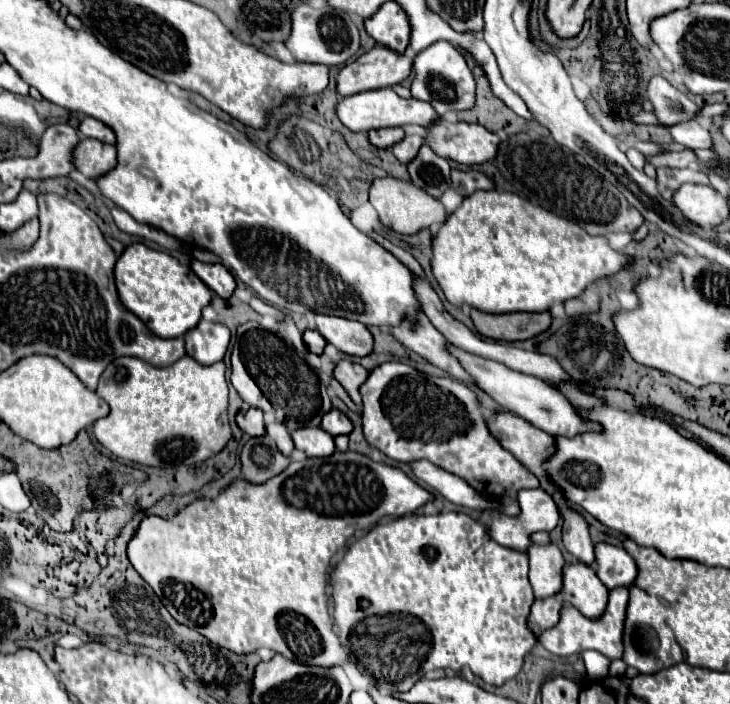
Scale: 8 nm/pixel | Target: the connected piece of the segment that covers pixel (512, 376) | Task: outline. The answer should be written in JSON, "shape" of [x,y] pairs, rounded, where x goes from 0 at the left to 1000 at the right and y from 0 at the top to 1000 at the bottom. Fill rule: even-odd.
{"shape":[[[615,489],[615,497],[621,506],[629,509],[629,514],[637,520],[637,526],[651,537],[653,548],[667,557],[675,568],[681,568],[689,580],[695,580],[697,585],[719,594],[722,599],[733,602],[736,608],[747,611],[749,616],[755,619],[790,619],[790,616],[801,616],[801,614],[823,614],[826,605],[807,597],[807,594],[799,594],[793,585],[790,585],[790,577],[785,577],[763,551],[752,548],[749,543],[744,540],[736,540],[733,534],[719,534],[714,528],[705,528],[689,517],[681,517],[675,511],[664,511],[659,506],[651,506],[651,503],[642,503],[632,494],[623,494],[621,489]]]}

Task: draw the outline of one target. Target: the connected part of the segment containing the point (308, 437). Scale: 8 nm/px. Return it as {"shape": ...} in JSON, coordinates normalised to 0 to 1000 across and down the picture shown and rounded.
{"shape":[[[410,608],[399,616],[404,636],[415,639],[421,648],[453,648],[459,642],[456,619],[442,608]]]}

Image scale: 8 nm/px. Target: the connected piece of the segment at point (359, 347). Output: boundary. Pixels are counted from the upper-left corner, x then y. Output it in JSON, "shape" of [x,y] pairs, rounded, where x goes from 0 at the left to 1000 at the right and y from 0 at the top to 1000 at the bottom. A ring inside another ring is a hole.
{"shape":[[[437,446],[432,455],[437,474],[462,497],[478,506],[503,506],[508,500],[511,477],[503,463],[445,446]]]}

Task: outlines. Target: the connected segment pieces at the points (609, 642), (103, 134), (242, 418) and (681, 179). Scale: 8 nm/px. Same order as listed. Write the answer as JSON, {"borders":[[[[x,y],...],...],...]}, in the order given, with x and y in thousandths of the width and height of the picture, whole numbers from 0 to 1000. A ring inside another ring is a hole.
{"borders":[[[[840,835],[834,841],[834,855],[829,869],[821,878],[801,878],[793,866],[785,861],[771,861],[768,864],[768,878],[766,884],[747,895],[738,905],[737,912],[751,925],[767,933],[778,933],[784,929],[796,928],[800,923],[818,923],[834,938],[851,935],[851,898],[853,898],[853,881],[856,881],[856,864],[862,852],[862,835]]],[[[114,168],[111,176],[108,176],[108,188],[111,188],[116,196],[130,196],[130,199],[138,199],[138,202],[144,202],[144,205],[158,205],[158,193],[155,193],[152,182],[147,182],[147,179],[138,176],[136,170]]],[[[341,580],[338,585],[325,588],[325,605],[338,614],[341,619],[360,619],[363,602],[360,602],[360,585],[355,580]]],[[[903,239],[900,241],[900,259],[919,267],[919,270],[930,270],[941,259],[974,264],[971,250],[963,247],[960,241],[949,241],[949,239]]]]}

